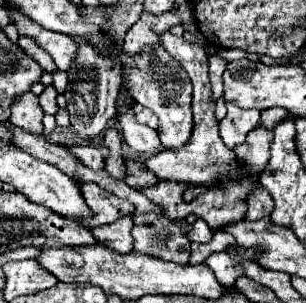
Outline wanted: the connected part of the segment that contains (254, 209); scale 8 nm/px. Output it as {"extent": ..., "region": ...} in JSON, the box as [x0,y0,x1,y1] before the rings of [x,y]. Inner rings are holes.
{"extent":[247,186,273,222],"region":[[[257,186],[257,190],[249,196],[249,200],[247,200],[247,206],[249,206],[249,210],[247,210],[247,220],[251,220],[251,222],[255,222],[255,220],[261,220],[261,218],[265,218],[265,216],[269,216],[271,212],[273,212],[273,198],[271,198],[271,194],[267,194],[267,190],[265,188],[261,188],[261,186]]]}

